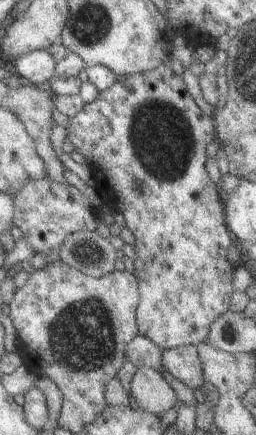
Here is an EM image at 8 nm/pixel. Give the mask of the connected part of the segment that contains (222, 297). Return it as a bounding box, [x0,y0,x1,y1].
[64,62,236,350]

